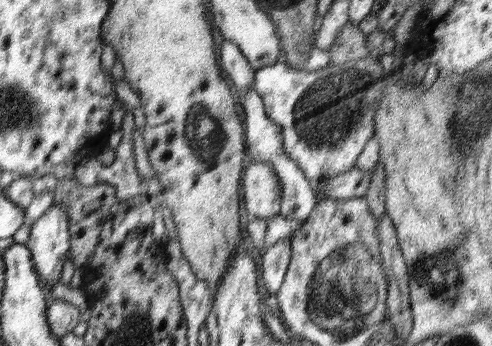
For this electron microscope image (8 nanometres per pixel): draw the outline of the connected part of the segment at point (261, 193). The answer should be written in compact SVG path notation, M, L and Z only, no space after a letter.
M252 161L244 169L242 180L243 203L249 220L269 219L279 214L282 183L271 164Z

